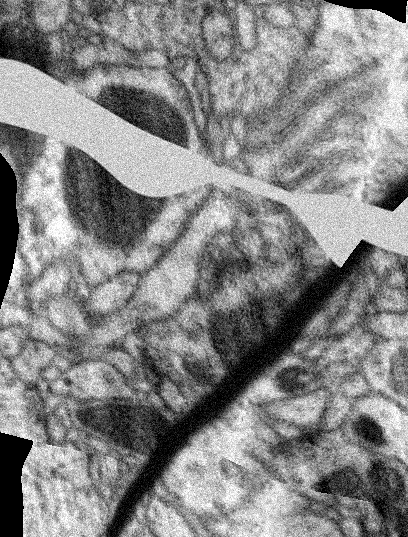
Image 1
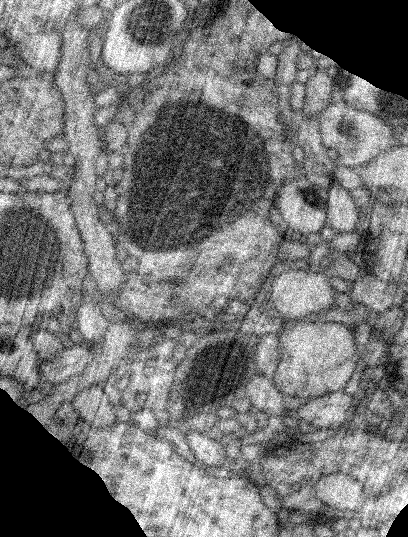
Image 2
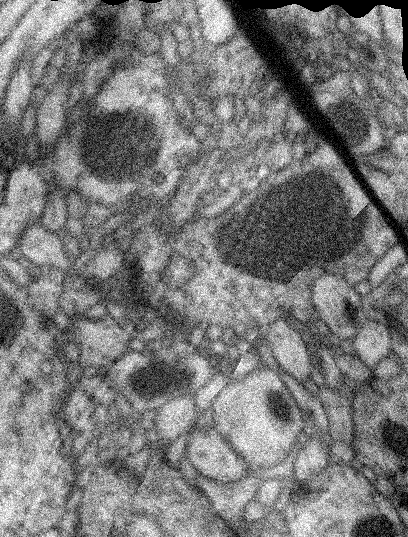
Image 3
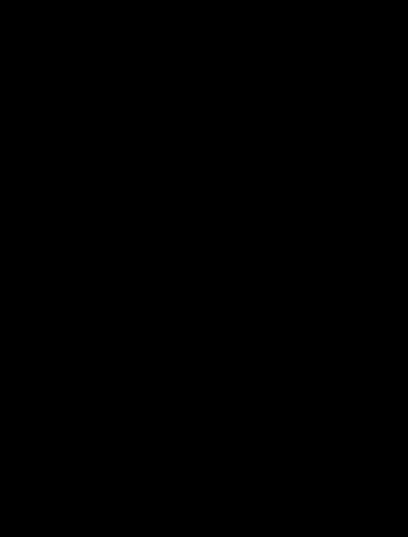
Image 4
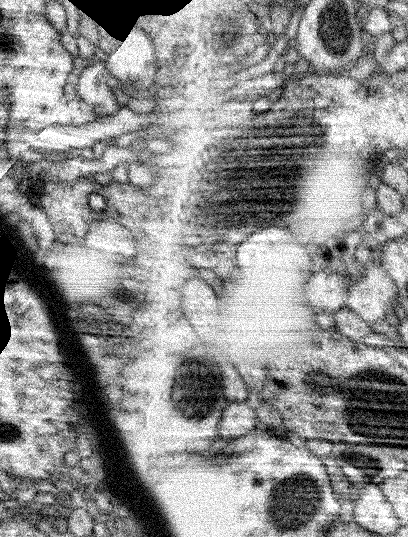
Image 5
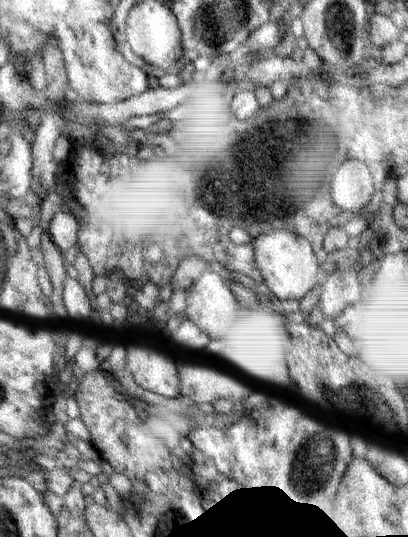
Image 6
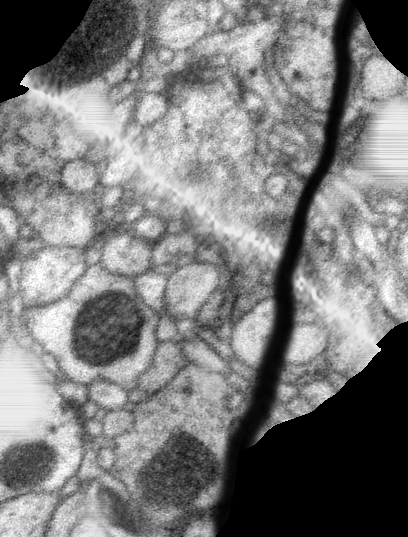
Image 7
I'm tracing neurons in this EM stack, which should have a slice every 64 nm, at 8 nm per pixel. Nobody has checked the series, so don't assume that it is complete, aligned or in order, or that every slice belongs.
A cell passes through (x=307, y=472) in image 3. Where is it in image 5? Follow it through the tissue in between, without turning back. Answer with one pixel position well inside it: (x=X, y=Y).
(x=237, y=419)

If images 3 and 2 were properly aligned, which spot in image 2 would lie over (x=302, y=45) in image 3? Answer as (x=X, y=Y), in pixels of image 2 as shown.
(x=54, y=15)

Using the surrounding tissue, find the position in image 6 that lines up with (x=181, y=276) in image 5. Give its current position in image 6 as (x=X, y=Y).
(x=200, y=275)

